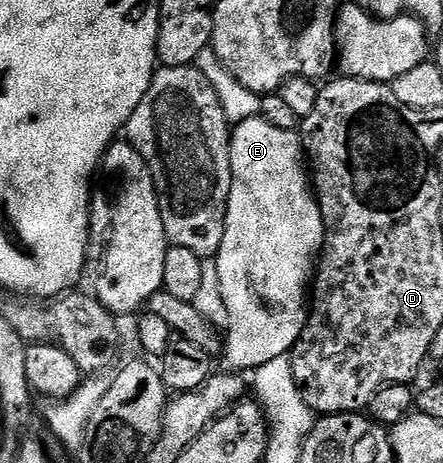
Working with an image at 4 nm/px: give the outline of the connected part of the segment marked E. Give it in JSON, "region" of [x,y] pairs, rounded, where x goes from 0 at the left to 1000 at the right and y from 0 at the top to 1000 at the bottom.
{"region":[[[587,251],[569,259],[540,263],[526,274],[519,294],[519,343],[524,346],[524,406],[519,408],[519,430],[510,451],[506,518],[497,527],[488,551],[492,594],[497,596],[497,631],[506,639],[506,665],[515,665],[515,683],[506,691],[506,765],[510,756],[510,782],[519,788],[512,793],[521,801],[571,803],[582,790],[603,786],[609,778],[652,767],[666,743],[670,743],[673,728],[682,724],[695,676],[695,620],[702,616],[713,568],[720,564],[727,533],[736,521],[736,495],[727,482],[727,460],[704,408],[702,387],[695,382],[691,367],[691,376],[682,369],[682,350],[686,359],[684,311],[679,296],[666,283],[614,276],[614,268],[605,268]]]}

